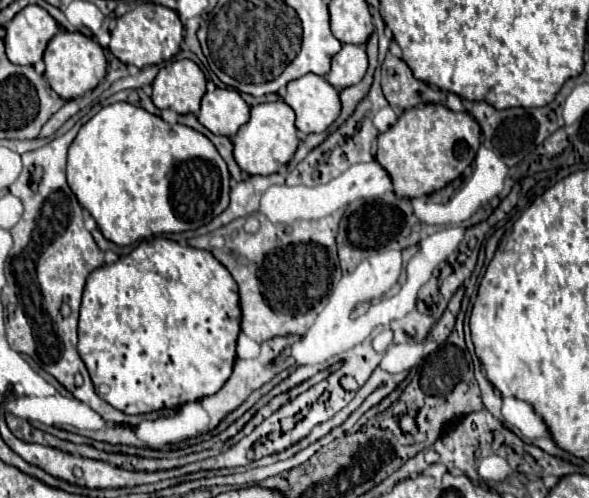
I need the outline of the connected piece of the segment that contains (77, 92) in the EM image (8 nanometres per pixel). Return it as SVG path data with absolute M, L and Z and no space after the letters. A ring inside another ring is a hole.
M57 32L51 42L47 44L47 50L45 50L45 78L49 82L49 86L63 98L63 100L69 100L69 98L79 98L87 92L91 92L103 78L105 78L105 72L107 72L107 60L105 60L105 54L103 54L103 48L93 42L91 38L79 34L79 32Z

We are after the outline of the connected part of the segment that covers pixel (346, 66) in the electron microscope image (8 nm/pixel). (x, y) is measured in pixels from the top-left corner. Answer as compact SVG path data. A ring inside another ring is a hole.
M343 44L343 48L333 56L327 82L341 92L343 88L357 84L365 72L367 72L365 48L355 44Z

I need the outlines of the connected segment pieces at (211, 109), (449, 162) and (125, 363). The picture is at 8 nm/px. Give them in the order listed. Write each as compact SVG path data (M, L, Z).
M215 88L203 96L197 120L213 134L233 138L249 120L249 106L237 90Z
M423 104L405 110L387 132L377 136L375 160L389 172L397 196L417 198L459 178L479 150L479 136L479 124L471 114L451 112L443 104Z
M151 238L115 264L89 274L79 316L77 350L89 366L99 398L125 414L149 414L213 396L223 388L233 372L241 316L239 286L211 252L181 246L167 238Z

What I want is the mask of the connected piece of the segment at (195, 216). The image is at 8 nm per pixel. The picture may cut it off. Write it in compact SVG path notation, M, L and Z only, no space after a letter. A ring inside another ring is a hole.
M129 102L105 106L81 126L69 148L67 182L79 204L95 218L101 234L117 246L129 246L147 236L195 230L229 206L229 170L213 142L189 126L171 126Z

